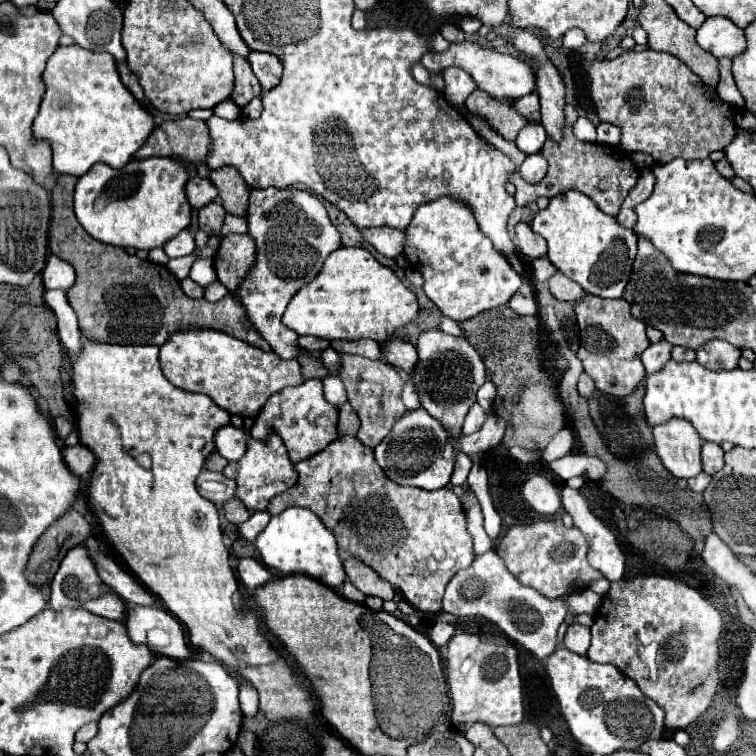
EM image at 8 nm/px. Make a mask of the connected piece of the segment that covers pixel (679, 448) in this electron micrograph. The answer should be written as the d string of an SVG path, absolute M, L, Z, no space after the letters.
M673 418L653 428L655 452L663 466L677 478L693 478L701 472L701 444L697 430L689 422Z

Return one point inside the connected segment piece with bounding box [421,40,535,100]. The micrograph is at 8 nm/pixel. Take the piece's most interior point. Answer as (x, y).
(503, 76)

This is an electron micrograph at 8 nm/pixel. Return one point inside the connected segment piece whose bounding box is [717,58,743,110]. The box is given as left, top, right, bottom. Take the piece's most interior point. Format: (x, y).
(728, 92)

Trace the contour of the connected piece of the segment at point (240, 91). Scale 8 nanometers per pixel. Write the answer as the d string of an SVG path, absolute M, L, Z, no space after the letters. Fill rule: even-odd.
M233 56L233 60L235 60L235 88L231 92L231 100L243 108L249 104L251 98L261 96L261 84L255 78L255 74L245 58Z

